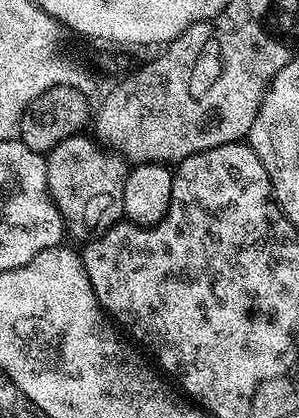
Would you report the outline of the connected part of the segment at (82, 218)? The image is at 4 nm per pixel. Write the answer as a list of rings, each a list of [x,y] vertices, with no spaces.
[[[77,133],[54,145],[46,155],[48,164],[48,191],[63,216],[67,230],[87,241],[124,219],[122,189],[128,176],[124,155],[109,149],[95,138]]]

